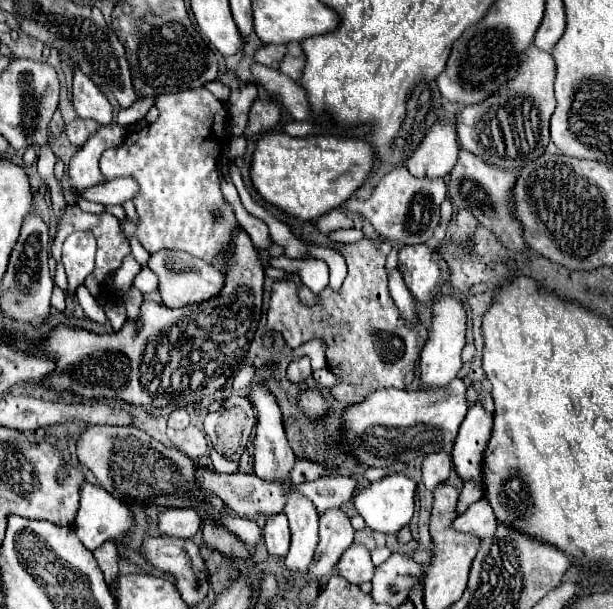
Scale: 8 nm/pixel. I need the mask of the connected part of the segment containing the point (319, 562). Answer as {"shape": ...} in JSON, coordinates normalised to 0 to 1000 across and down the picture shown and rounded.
{"shape":[[[556,834],[520,844],[520,897],[501,939],[501,952],[520,956],[524,946],[543,939],[550,920],[576,890],[576,877],[579,870],[569,857],[569,847]]]}

